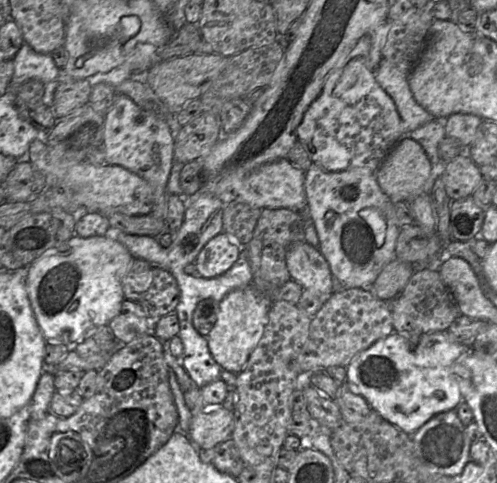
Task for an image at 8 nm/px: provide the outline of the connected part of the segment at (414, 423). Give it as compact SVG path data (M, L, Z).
M446 331L408 336L393 332L352 359L347 366L346 383L362 395L373 410L411 436L433 416L456 409L464 401L452 373L453 364L463 352L472 352L472 349L451 341Z

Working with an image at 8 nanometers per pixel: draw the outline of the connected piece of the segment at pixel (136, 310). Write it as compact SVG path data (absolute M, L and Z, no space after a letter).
M124 299L120 312L109 323L109 328L120 344L152 333L152 321L138 302Z

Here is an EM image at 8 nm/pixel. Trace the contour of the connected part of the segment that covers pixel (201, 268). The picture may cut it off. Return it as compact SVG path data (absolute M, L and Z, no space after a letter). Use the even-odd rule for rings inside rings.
M227 233L211 238L200 250L195 266L203 278L213 278L227 272L238 259L241 247Z

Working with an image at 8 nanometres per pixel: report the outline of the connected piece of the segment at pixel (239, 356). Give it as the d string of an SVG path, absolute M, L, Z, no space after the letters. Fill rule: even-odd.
M253 287L231 291L219 303L217 321L207 336L208 347L214 360L225 370L239 374L263 336L269 321L273 301Z

